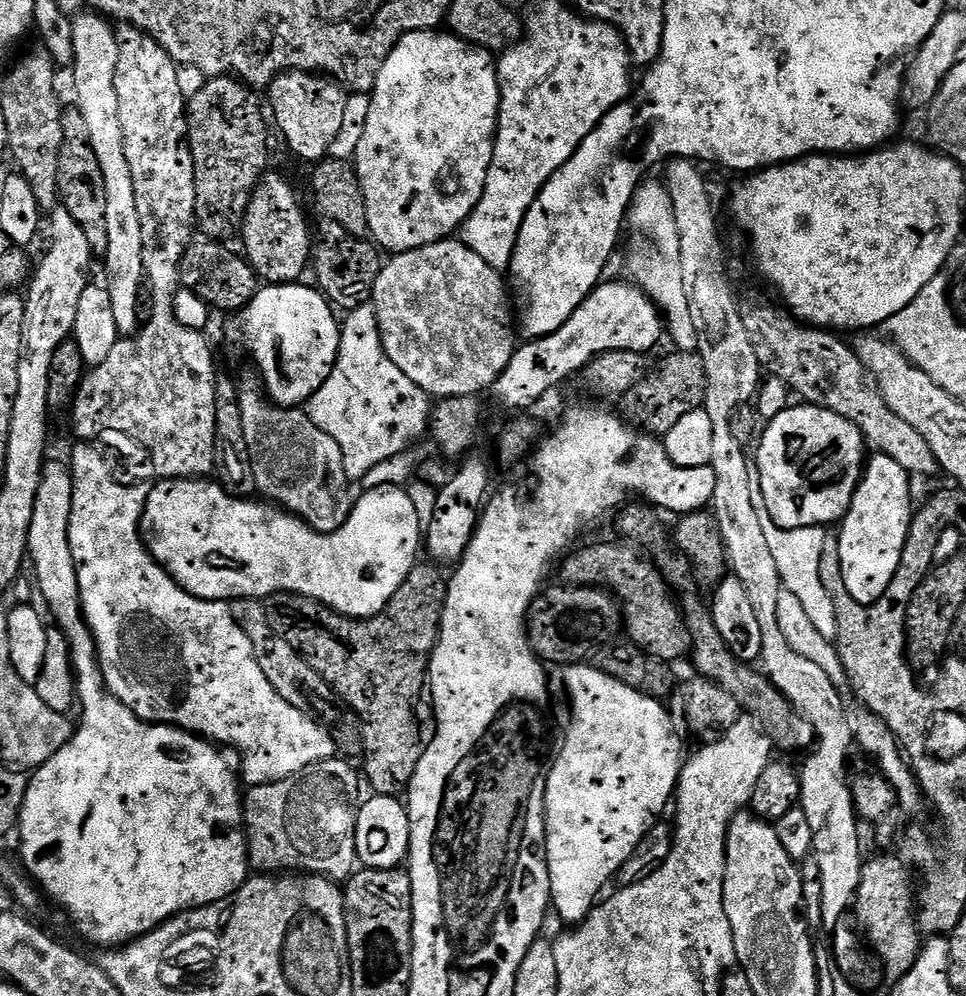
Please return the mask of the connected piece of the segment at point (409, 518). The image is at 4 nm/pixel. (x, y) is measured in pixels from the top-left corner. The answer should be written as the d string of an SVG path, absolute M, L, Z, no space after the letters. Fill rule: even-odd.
M208 478L203 479L179 479L163 480L153 483L148 493L148 501L144 504L144 513L140 519L140 534L146 541L149 552L172 576L172 580L178 586L182 586L192 596L197 596L203 600L223 600L231 602L238 598L250 598L251 600L264 600L270 596L277 596L280 592L293 592L296 596L305 596L311 600L317 600L319 604L324 604L328 608L333 608L335 612L340 612L343 616L353 618L367 618L377 616L385 606L394 598L398 586L406 582L408 575L418 563L418 557L422 552L422 522L418 518L418 513L414 510L414 502L410 502L407 491L403 487L383 487L374 488L363 493L361 500L357 499L352 505L352 511L348 514L348 521L338 530L333 532L316 532L309 524L292 515L291 512L284 511L283 508L271 502L259 502L255 504L252 498L237 498L229 496L228 489L219 483L211 484L213 481Z

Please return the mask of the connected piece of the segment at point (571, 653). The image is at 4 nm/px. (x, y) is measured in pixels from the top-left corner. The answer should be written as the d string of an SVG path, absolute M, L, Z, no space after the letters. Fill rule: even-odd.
M577 584L563 586L564 588L545 587L540 595L528 607L528 641L532 650L545 665L560 664L571 666L583 664L589 658L595 657L596 651L605 644L611 644L617 639L616 631L622 628L622 608L611 591L602 588L583 588Z

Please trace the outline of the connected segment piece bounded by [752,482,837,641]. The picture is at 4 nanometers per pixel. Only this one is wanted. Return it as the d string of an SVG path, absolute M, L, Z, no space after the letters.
M759 482L753 483L754 510L758 510L758 518L765 531L766 542L769 543L770 554L778 563L778 572L783 589L794 593L801 599L802 606L809 615L810 622L817 627L818 632L827 640L835 641L837 636L837 614L834 610L833 600L822 584L820 576L822 550L825 549L825 538L828 535L823 527L783 528L770 518L766 510L766 502L762 498L762 486Z

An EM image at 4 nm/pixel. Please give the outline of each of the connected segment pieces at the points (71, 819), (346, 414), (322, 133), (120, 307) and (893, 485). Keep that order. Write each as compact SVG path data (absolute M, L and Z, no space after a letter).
M49 459L45 463L44 469L42 470L42 482L38 486L38 498L34 498L34 518L30 518L30 538L28 539L28 554L31 563L36 563L36 584L40 587L40 596L42 599L48 603L48 608L52 611L52 616L54 619L55 627L60 628L64 632L65 638L70 642L71 651L71 663L72 671L75 672L75 684L76 684L76 694L78 697L78 704L81 708L84 707L84 713L80 716L80 724L78 720L78 727L73 731L71 738L66 742L66 746L62 746L62 750L58 750L58 754L54 754L54 758L50 758L50 762L46 762L41 766L41 768L35 769L31 773L28 789L26 790L26 798L24 799L24 805L22 806L22 814L20 815L20 823L18 825L18 837L20 836L20 857L18 857L19 863L22 865L23 871L27 872L29 876L32 877L33 881L42 889L43 895L48 896L56 904L61 904L66 911L72 915L72 920L76 923L76 928L89 940L92 944L97 944L97 949L100 950L111 950L114 948L119 948L125 944L131 944L133 940L137 940L139 936L145 936L147 932L153 932L160 924L166 923L167 920L171 920L173 916L179 916L185 912L190 912L194 908L204 908L208 904L213 904L219 900L227 900L229 896L233 896L237 892L245 880L249 879L250 876L250 865L248 863L248 837L244 835L244 805L242 803L242 788L238 783L237 773L234 771L232 773L232 768L230 765L224 761L224 756L219 747L215 743L209 742L199 736L193 736L190 732L183 732L181 728L173 728L170 724L150 724L147 720L140 720L136 717L132 711L127 708L122 701L120 701L117 696L104 684L104 674L100 670L100 662L96 655L96 639L92 637L92 631L88 629L87 624L84 622L84 607L80 604L80 587L78 586L78 574L76 573L76 563L74 562L74 554L70 550L70 542L68 541L68 531L70 530L70 510L72 509L72 499L74 498L74 482L72 481L72 470L67 463L64 464L60 460Z
M371 302L363 304L351 309L347 316L348 321L343 321L340 334L340 355L324 385L308 400L306 411L318 430L330 434L330 438L338 442L349 481L360 482L379 463L402 454L429 431L434 404L427 392L410 382L410 378L406 378L406 374L402 374L402 370L398 370L398 366L390 362L382 346L376 305Z
M282 72L268 85L266 95L272 103L271 119L274 124L276 119L276 124L294 155L301 156L304 160L312 160L311 162L319 162L331 153L334 138L338 138L338 130L342 130L342 117L346 115L348 101L345 89L335 79L311 72Z
M84 10L72 21L74 30L74 58L70 65L72 84L76 87L75 107L86 118L90 130L90 146L98 166L102 168L106 186L106 232L109 235L107 254L103 257L106 274L105 287L110 294L114 324L122 338L133 337L140 329L137 300L145 281L143 266L142 226L136 207L130 165L123 149L121 123L118 120L118 97L114 90L114 70L118 63L116 28L103 15Z
M883 454L871 457L870 463L865 467L864 477L856 488L852 505L848 507L838 531L838 570L842 574L842 583L846 590L850 590L850 598L862 606L874 604L881 600L898 570L900 560L904 556L904 547L908 531L912 525L914 507L912 508L912 484L910 473L905 468L898 466L894 458Z

